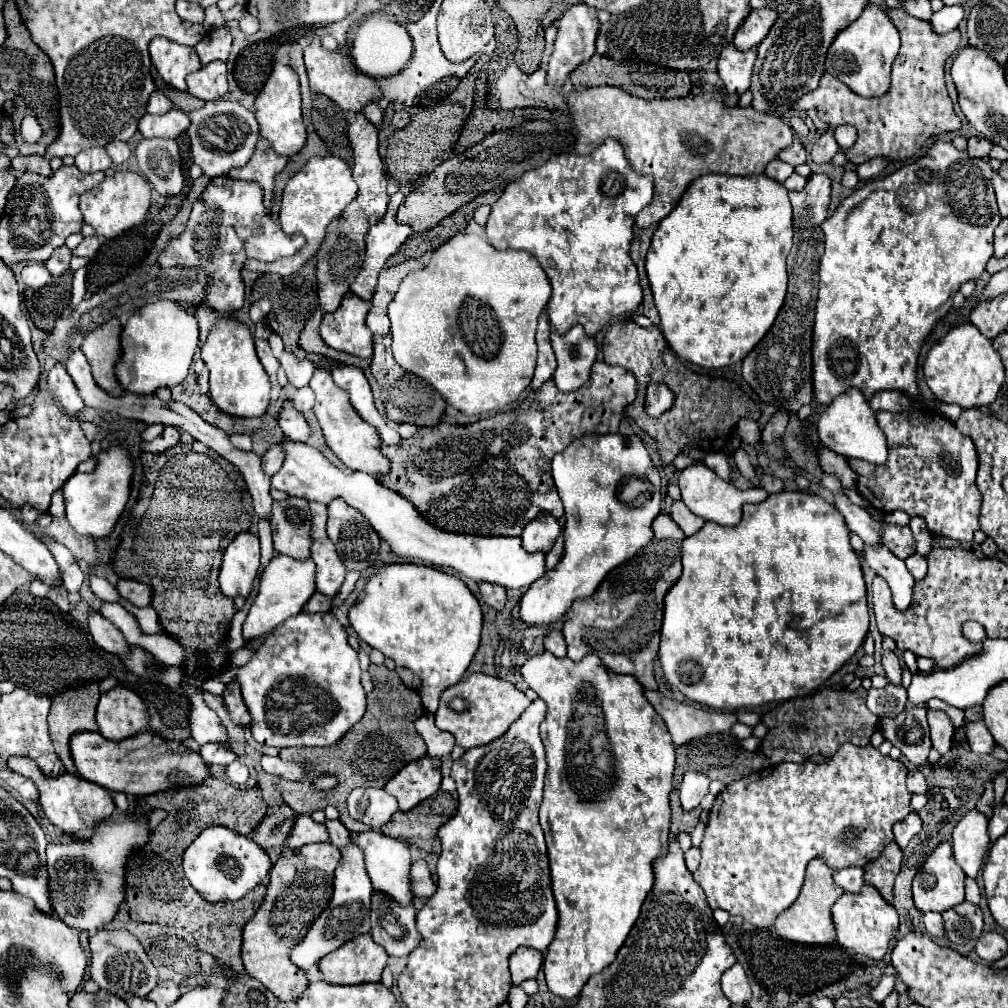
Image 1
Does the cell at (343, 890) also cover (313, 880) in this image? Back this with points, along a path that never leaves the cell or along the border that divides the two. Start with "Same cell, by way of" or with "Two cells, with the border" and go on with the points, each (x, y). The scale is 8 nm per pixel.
Two cells, with the border (306, 935), (312, 927), (312, 922), (315, 922), (318, 912), (327, 908), (331, 902), (332, 894), (334, 893), (335, 871), (341, 860), (341, 849)

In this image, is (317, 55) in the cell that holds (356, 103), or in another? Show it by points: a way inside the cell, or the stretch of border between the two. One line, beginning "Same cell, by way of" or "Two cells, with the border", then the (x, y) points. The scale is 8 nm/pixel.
Same cell, by way of (337, 76)

